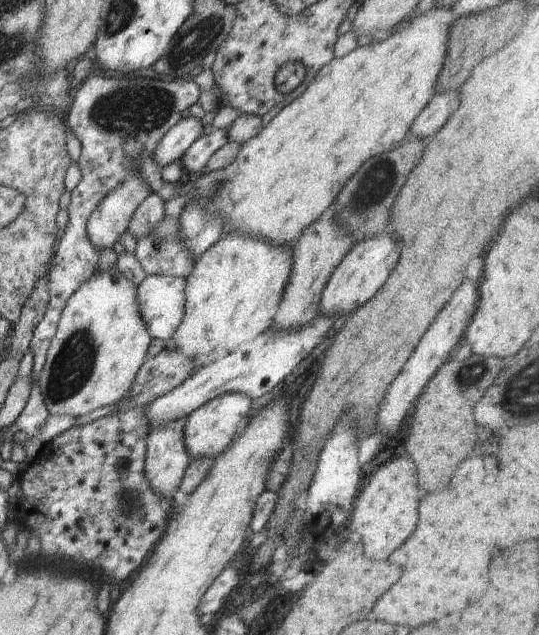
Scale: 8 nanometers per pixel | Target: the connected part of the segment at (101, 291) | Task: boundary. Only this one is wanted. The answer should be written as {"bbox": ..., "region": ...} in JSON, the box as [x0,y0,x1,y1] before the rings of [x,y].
{"bbox":[36,267,151,423],"region":[[[118,267],[97,270],[88,281],[82,281],[78,289],[66,301],[58,321],[57,331],[36,383],[43,396],[46,410],[52,415],[66,415],[68,423],[72,420],[95,411],[104,405],[121,402],[128,394],[140,367],[147,359],[147,350],[151,339],[146,321],[142,321],[138,309],[138,286],[126,279]]]}

